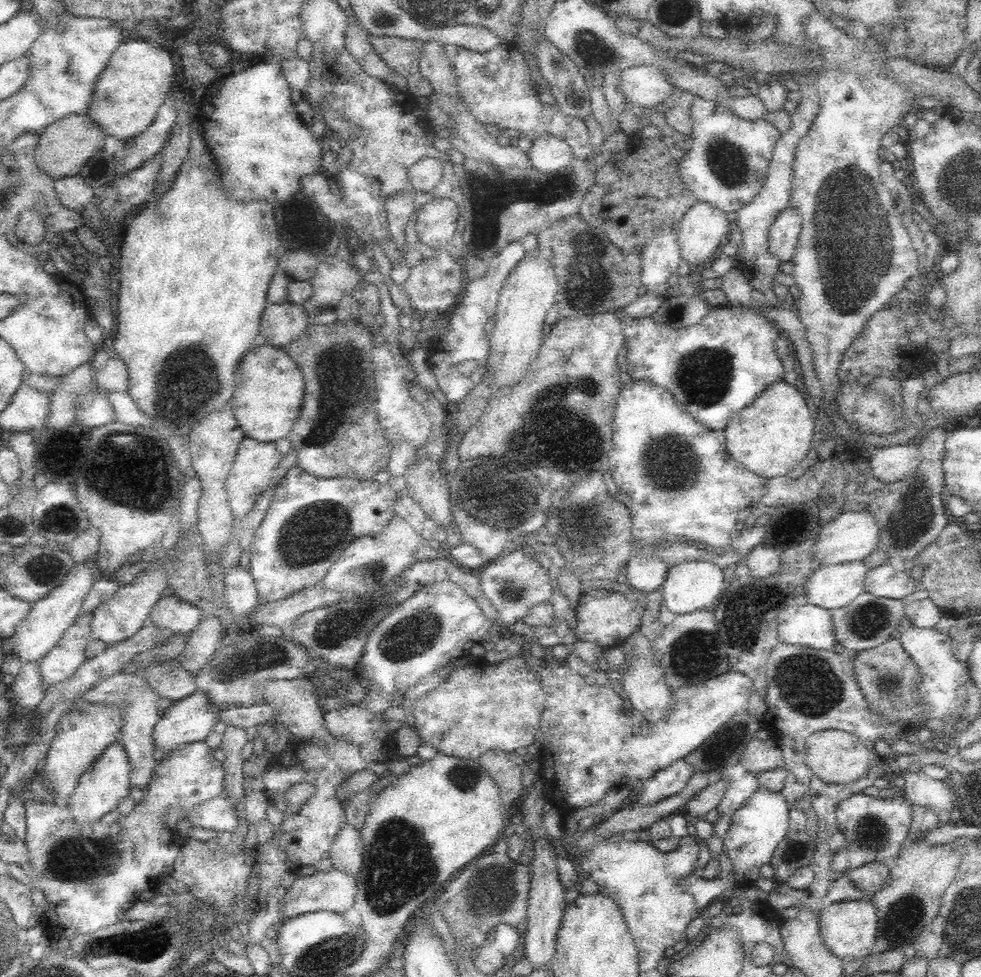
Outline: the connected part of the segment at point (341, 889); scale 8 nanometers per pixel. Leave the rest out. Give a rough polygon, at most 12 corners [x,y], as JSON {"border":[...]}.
{"border":[[340,870],[296,876],[282,916],[346,914],[356,876]]}

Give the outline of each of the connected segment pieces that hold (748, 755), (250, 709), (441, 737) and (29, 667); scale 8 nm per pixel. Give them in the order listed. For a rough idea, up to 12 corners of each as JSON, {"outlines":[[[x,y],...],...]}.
{"outlines":[[[750,740],[740,764],[750,774],[784,766],[772,740]],[[268,704],[222,706],[218,720],[226,726],[248,730],[274,724]],[[522,656],[456,668],[412,704],[442,756],[534,744],[546,692]],[[24,662],[12,702],[36,708],[46,692],[38,662]]]}

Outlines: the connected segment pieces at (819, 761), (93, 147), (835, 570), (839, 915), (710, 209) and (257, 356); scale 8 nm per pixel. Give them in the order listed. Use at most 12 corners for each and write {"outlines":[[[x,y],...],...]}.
{"outlines":[[[816,732],[806,766],[826,784],[854,784],[876,754],[850,732]],[[72,114],[40,134],[36,162],[54,180],[78,176],[106,132]],[[864,562],[818,566],[808,604],[830,612],[864,594]],[[870,900],[826,904],[820,936],[838,960],[872,954]],[[698,202],[676,224],[690,268],[706,266],[730,238],[726,212]],[[282,348],[238,362],[230,400],[244,436],[288,438],[306,378]]]}

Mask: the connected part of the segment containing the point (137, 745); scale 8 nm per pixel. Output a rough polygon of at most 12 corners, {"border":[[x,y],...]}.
{"border":[[118,672],[82,700],[120,704],[130,798],[154,778],[158,694],[140,674]]}

